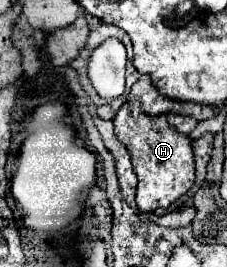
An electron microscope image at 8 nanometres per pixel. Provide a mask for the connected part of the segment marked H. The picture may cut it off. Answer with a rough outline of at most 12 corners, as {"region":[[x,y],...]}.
{"region":[[137,99],[113,119],[137,207],[169,207],[195,183],[191,139]]}

